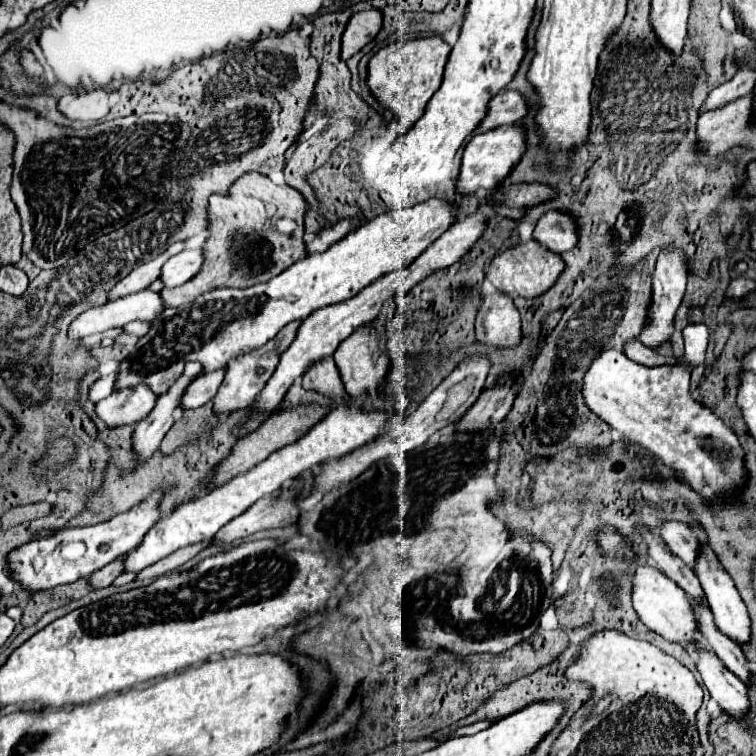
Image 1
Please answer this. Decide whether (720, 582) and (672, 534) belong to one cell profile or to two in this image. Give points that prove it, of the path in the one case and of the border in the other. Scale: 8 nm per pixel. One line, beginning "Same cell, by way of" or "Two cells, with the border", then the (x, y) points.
Two cells, with the border (690, 526), (690, 528), (695, 532), (695, 535), (699, 538), (700, 544), (702, 544), (698, 561), (696, 562), (695, 568), (693, 569)

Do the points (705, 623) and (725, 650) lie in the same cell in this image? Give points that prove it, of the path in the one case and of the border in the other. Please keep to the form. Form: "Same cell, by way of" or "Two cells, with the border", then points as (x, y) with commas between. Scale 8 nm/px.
Same cell, by way of (713, 638)

